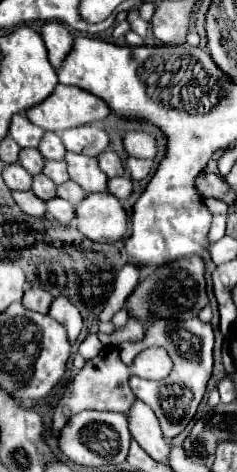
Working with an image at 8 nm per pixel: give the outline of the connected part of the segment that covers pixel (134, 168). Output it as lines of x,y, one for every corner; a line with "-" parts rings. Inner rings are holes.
131,156
125,158
125,168
127,168
127,172
131,174
133,180
141,180
141,178
148,176
152,166
152,160
131,158

